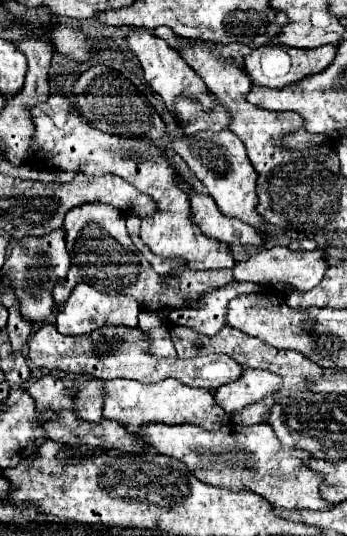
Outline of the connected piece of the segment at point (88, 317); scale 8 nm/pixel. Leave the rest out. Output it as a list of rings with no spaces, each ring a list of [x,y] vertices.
[[[77,285],[71,293],[71,297],[67,299],[67,303],[63,307],[59,307],[57,311],[57,323],[55,327],[63,333],[63,335],[83,335],[87,331],[99,329],[101,325],[129,325],[129,327],[137,327],[137,315],[139,315],[139,303],[129,297],[129,295],[105,295],[97,289],[93,289],[91,285]]]

